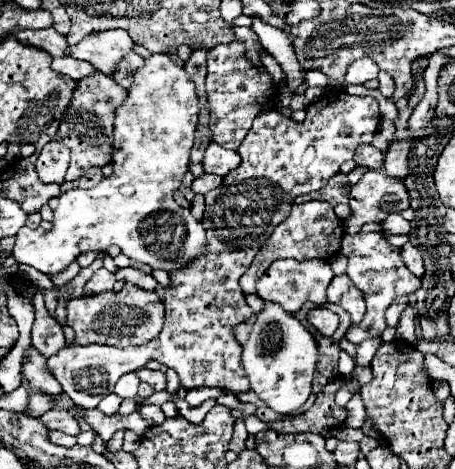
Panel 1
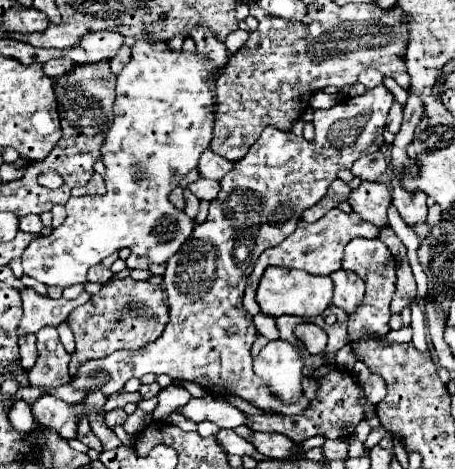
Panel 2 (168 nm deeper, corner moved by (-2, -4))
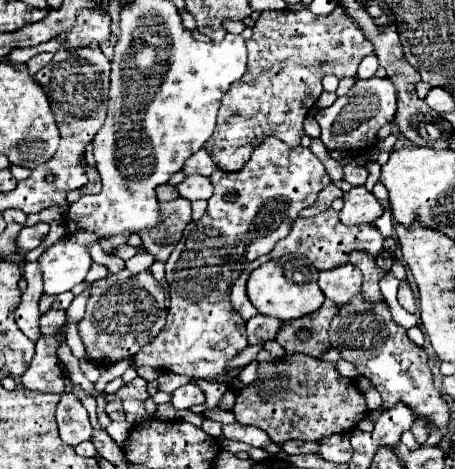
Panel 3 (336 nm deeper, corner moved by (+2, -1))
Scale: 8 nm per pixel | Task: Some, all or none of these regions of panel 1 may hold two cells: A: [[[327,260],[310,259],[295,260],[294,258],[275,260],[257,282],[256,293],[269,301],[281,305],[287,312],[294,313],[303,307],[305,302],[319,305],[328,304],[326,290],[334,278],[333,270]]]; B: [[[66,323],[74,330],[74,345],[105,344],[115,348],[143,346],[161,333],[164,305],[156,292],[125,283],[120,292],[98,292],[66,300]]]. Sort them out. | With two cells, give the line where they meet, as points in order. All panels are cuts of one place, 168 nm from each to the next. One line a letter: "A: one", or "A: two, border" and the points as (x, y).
A: one
B: one

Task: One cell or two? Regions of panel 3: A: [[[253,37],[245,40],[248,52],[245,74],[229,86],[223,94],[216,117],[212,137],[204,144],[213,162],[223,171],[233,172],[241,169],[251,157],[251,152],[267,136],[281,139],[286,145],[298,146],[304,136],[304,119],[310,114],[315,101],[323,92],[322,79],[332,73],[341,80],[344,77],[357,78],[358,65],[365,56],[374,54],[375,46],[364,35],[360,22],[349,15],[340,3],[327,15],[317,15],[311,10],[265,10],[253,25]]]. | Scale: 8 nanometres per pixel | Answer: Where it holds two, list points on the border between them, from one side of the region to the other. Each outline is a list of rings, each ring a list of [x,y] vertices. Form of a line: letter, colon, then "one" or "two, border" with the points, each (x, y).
A: one

